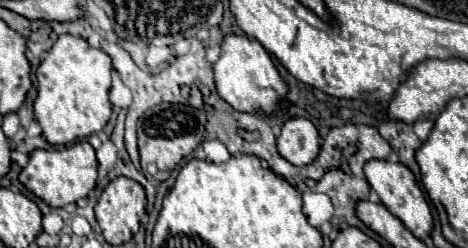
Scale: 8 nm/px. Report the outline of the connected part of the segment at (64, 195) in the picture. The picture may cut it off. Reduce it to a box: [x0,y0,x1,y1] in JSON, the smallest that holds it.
[18,140,98,208]

